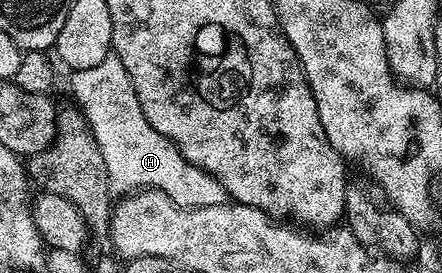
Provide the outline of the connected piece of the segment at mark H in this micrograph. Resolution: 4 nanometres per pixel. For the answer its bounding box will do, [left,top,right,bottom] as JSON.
[69,56,228,209]

